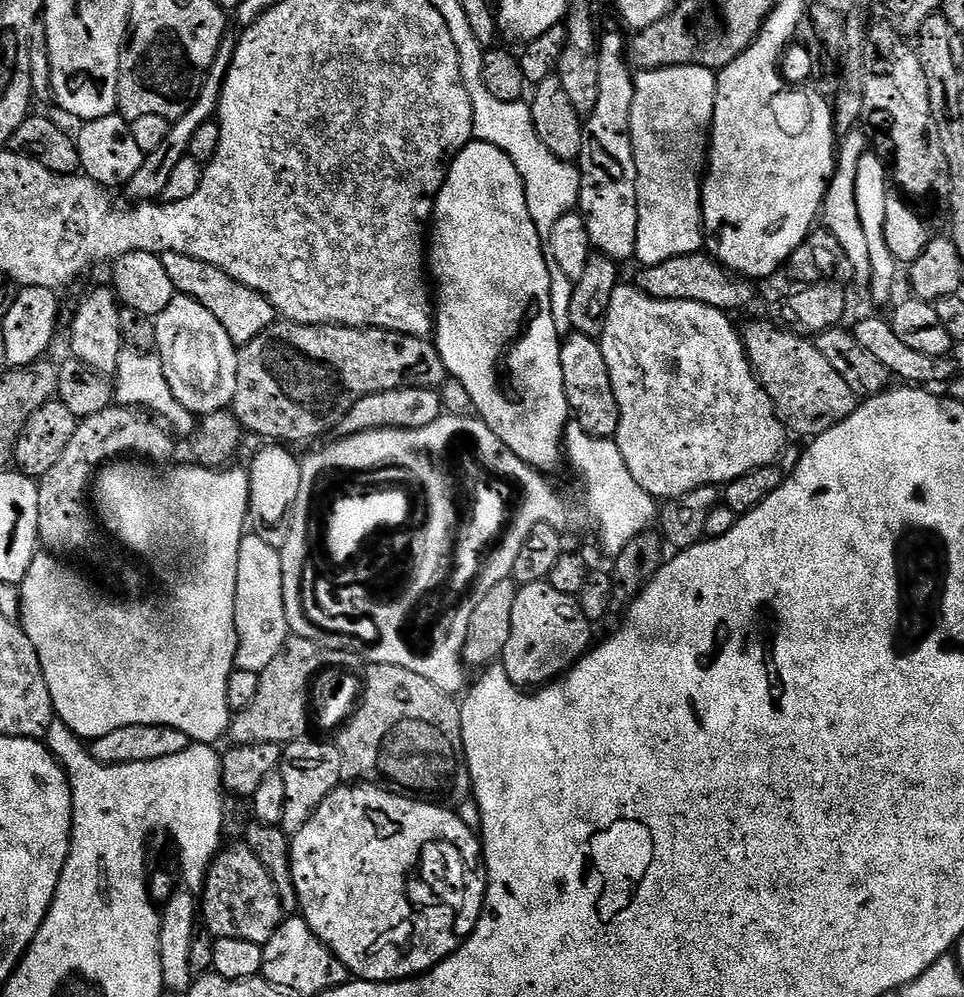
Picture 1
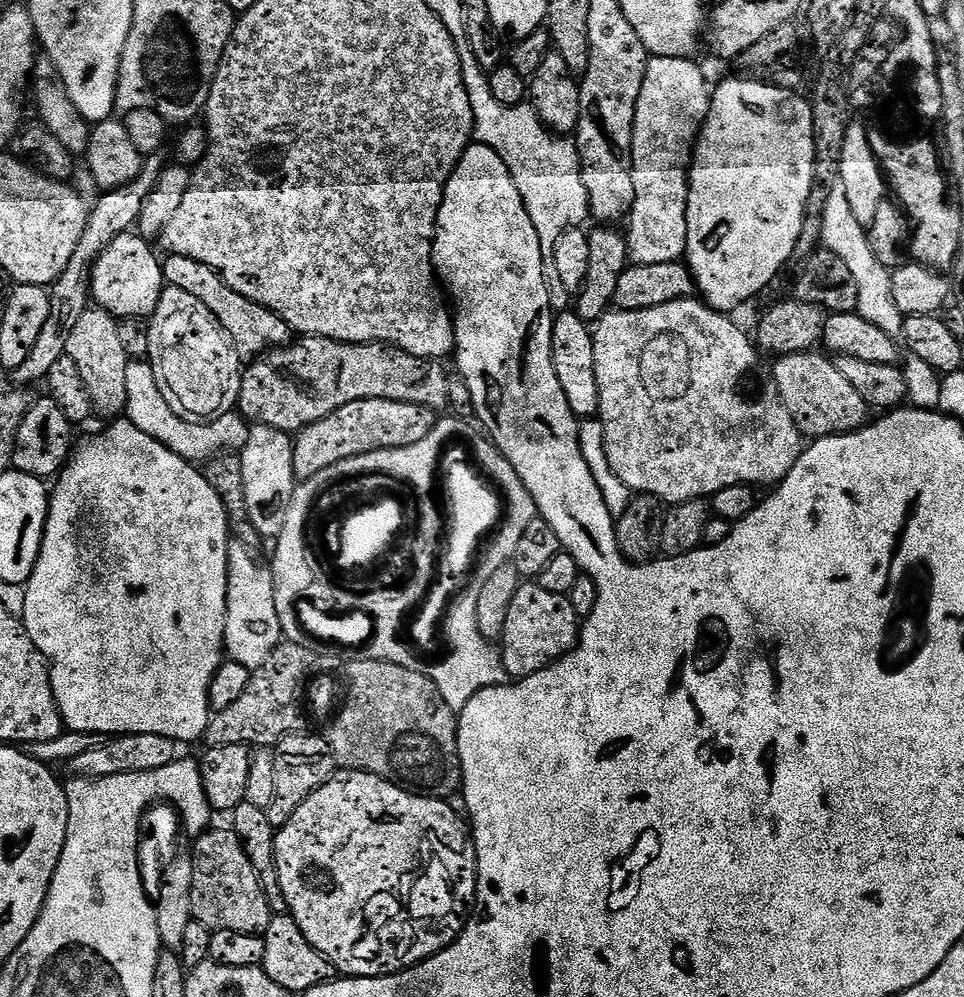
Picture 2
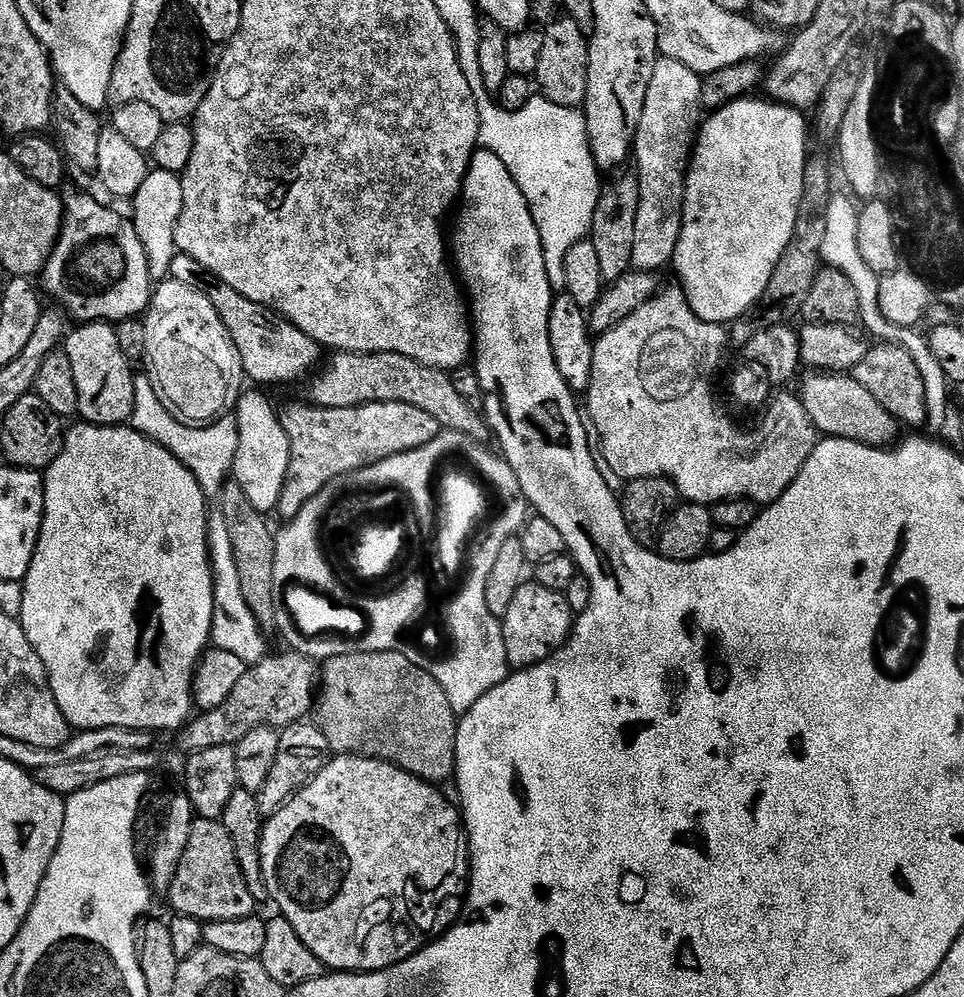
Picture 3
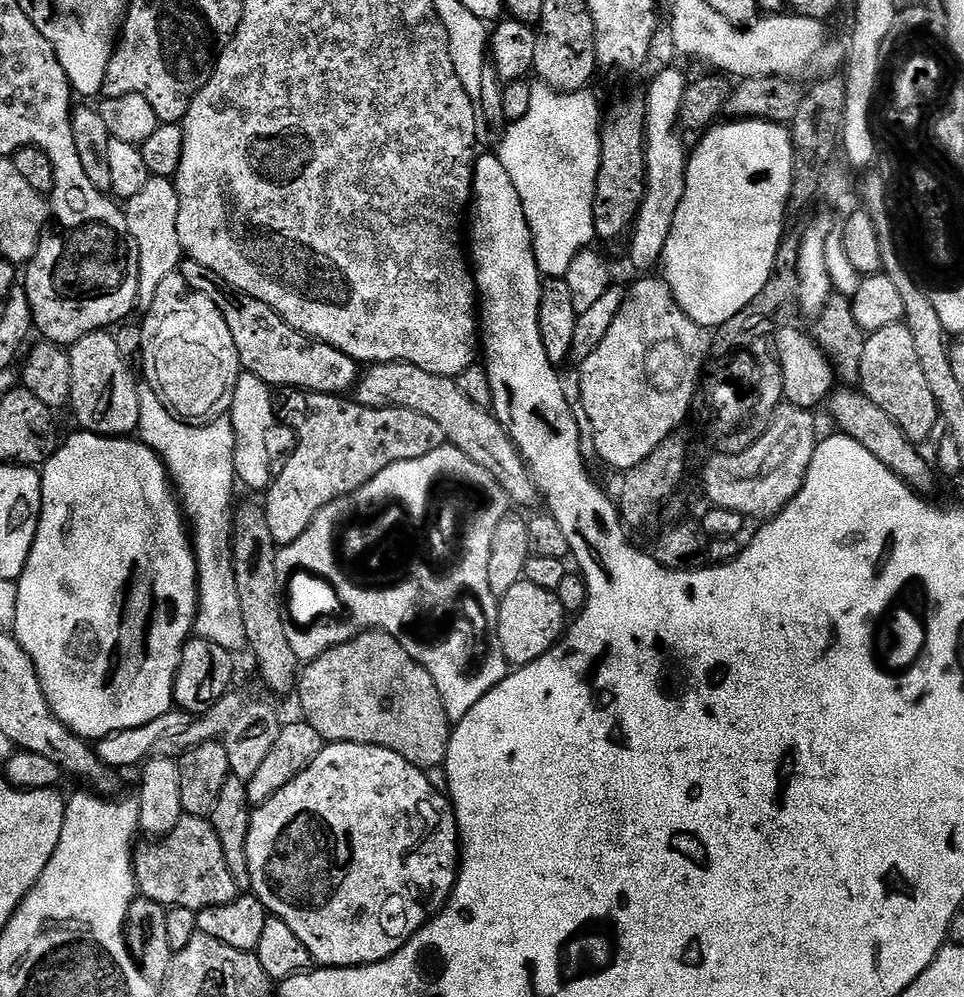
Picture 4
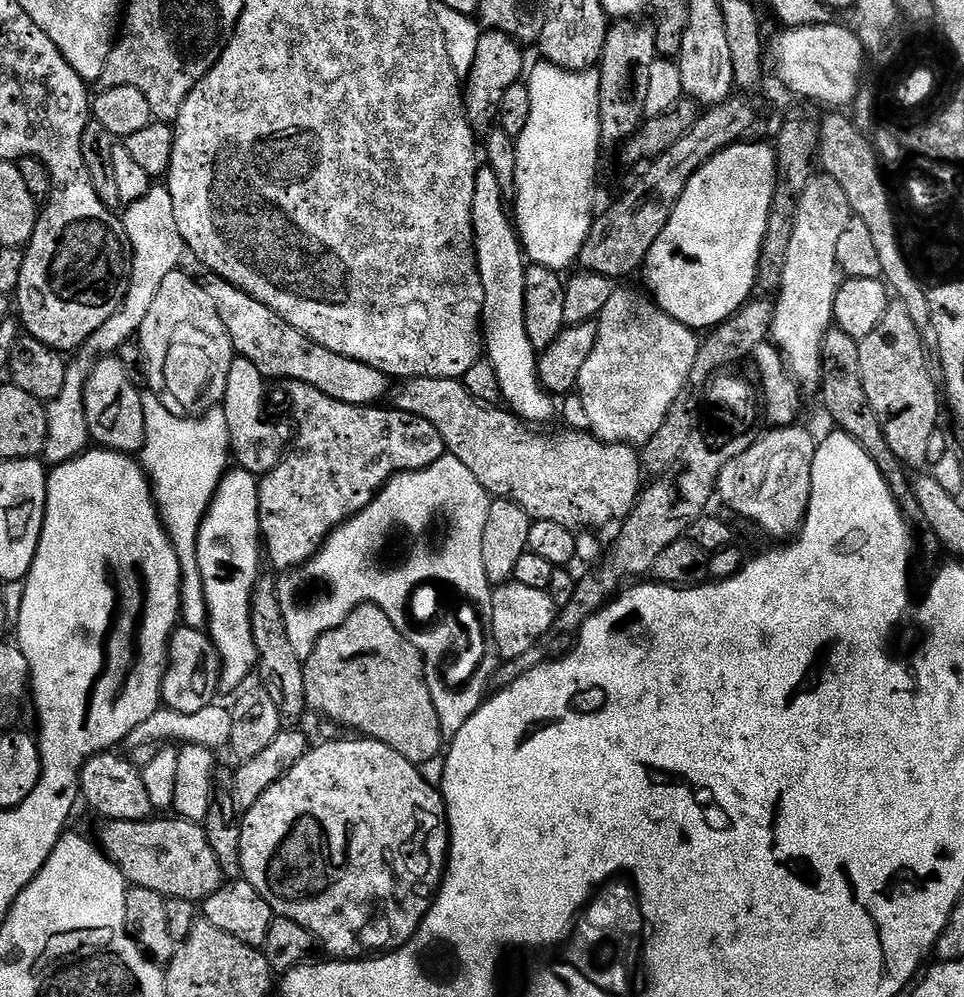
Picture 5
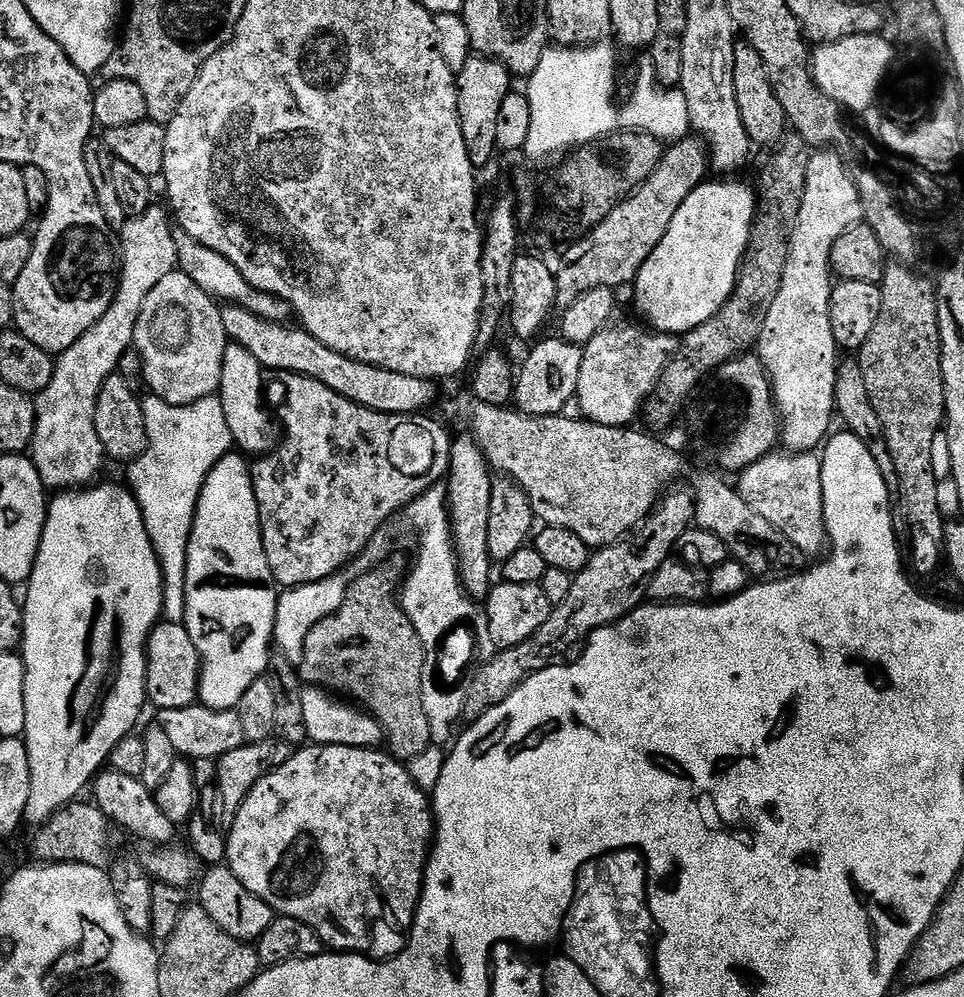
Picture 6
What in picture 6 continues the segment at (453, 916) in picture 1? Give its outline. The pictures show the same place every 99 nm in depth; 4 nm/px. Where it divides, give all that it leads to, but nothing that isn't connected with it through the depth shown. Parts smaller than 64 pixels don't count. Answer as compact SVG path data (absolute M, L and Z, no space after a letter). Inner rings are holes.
M317 744L293 751L286 763L256 783L254 790L246 794L242 806L232 817L230 821L232 829L227 829L226 832L228 841L226 867L232 871L234 878L238 878L238 882L242 882L242 886L246 886L246 890L250 890L250 894L258 894L258 898L267 902L272 907L273 913L298 918L298 922L306 922L306 926L310 926L310 930L314 930L318 938L322 938L324 945L332 950L346 953L363 949L369 943L368 935L370 938L377 927L376 916L384 915L390 920L388 922L396 926L411 925L416 919L420 892L424 889L424 867L428 864L428 854L434 843L434 813L429 793L427 791L424 793L416 785L415 778L404 768L407 767L401 761L380 748Z

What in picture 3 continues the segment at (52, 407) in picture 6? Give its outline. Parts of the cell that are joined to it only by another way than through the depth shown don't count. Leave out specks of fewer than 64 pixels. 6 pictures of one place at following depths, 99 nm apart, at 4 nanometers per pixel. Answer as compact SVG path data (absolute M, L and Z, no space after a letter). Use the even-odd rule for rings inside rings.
M156 168L149 171L146 182L142 182L138 194L131 201L130 219L136 228L138 242L142 242L142 250L146 250L146 258L150 266L153 281L169 279L170 262L177 256L176 231L178 218L182 214L182 182L180 176L170 174L166 170Z

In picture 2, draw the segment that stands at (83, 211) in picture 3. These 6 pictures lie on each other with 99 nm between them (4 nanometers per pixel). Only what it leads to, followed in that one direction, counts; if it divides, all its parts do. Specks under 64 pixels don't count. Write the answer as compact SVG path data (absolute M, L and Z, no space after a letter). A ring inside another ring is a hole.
M135 231L124 232L98 258L92 268L91 299L95 307L105 308L117 318L138 318L143 320L156 313L160 296L165 290L164 266L161 257L156 257L157 249L151 248L149 241Z

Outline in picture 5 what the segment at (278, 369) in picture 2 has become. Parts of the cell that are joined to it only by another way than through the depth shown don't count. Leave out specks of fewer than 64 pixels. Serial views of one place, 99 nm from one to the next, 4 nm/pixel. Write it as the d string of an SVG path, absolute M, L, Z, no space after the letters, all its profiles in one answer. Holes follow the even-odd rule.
M417 376L403 381L399 386L401 388L396 392L395 411L426 418L426 422L430 422L430 426L442 434L447 455L458 458L462 466L467 466L470 474L482 482L489 496L513 500L533 520L558 522L558 526L573 530L596 530L592 528L623 521L642 495L640 452L631 444L607 444L588 430L564 432L561 436L552 436L547 440L540 433L543 431L522 422L507 407L478 403L460 380Z

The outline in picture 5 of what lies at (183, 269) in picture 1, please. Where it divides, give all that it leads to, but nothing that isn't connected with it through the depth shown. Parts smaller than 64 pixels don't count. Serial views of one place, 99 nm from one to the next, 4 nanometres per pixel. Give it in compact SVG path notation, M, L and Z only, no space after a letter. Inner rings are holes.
M211 274L205 277L202 280L204 289L210 302L214 302L214 310L218 310L218 318L222 318L222 326L226 326L226 334L230 334L235 355L254 362L269 381L309 384L314 390L322 390L322 394L347 404L376 406L383 401L380 399L388 392L390 377L382 374L382 370L374 370L374 366L366 366L366 362L354 362L354 358L342 358L342 354L318 346L274 314L270 306L258 302L229 280Z

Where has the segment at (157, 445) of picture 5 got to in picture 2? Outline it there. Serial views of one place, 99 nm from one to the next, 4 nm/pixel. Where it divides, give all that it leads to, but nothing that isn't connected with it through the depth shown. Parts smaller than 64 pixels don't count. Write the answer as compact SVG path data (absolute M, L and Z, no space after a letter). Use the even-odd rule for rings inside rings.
M134 360L129 363L126 370L126 398L126 419L138 426L138 430L150 434L150 438L162 442L162 446L174 450L174 454L178 454L183 460L207 462L225 450L235 449L244 443L246 420L239 411L233 410L207 422L178 418L178 414L170 410L170 402L162 398L162 390L158 390L158 378L154 378L151 364L145 361ZM241 540L228 541L228 593L226 594L226 634L224 651L227 659L250 669L258 669L282 643L278 606L274 606L274 578L271 567L256 561L257 553Z

